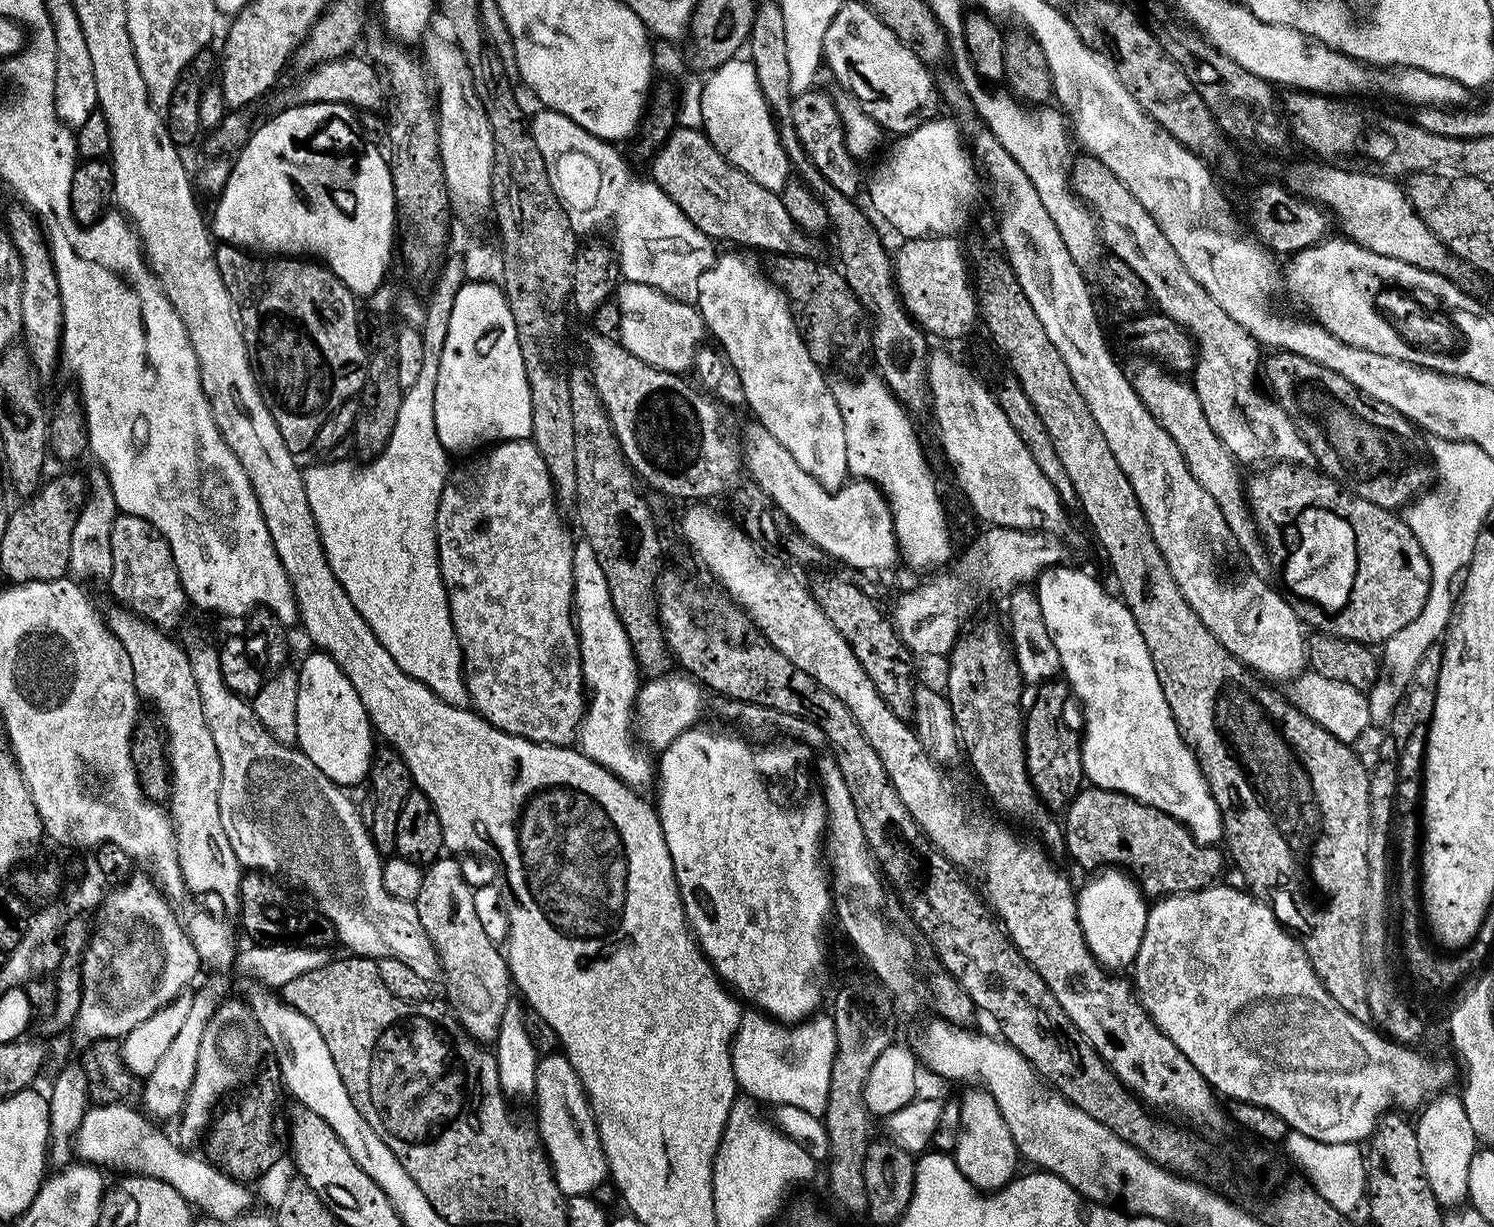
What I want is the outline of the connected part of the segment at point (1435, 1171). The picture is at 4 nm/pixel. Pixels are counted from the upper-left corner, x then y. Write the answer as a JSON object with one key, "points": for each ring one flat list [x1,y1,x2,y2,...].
{"points":[[1446,1093,1435,1095,1421,1109,1422,1114,1414,1127,1424,1176,1427,1178,1428,1185,1431,1186,1431,1192,1441,1207,1452,1208,1460,1198,1463,1199,1467,1195,1468,1166,1478,1149,1478,1139,1472,1130,1461,1097,1457,1093,1455,1095]]}

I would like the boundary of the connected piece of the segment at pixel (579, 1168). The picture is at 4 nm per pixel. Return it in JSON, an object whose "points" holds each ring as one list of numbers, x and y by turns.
{"points":[[563,1054,539,1057,536,1066,536,1120,540,1123,538,1135,548,1163,552,1165,552,1173,556,1179,558,1190,565,1198,570,1196,586,1196,595,1193,600,1183,609,1179,608,1160,604,1157,604,1147,600,1144,600,1134,596,1131,596,1122,588,1103,588,1094,576,1076,572,1063]]}

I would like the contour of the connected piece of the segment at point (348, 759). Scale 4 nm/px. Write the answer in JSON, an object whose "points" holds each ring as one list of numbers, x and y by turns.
{"points":[[312,650,312,653,298,664,300,673,300,689,298,690,298,706,296,707,295,743,330,778,335,784,349,786,369,775,374,751,372,752,372,736,374,729,366,710,362,706,362,698,354,690,350,678,341,670,327,652]]}

